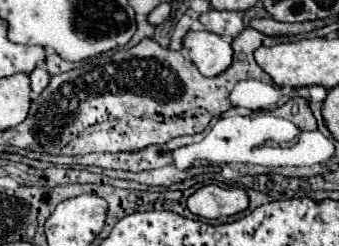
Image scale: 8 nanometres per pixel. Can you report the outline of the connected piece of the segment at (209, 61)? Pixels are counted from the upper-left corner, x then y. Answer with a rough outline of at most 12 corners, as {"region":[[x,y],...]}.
{"region":[[187,31],[183,47],[203,77],[233,61],[231,43],[209,31]]}

